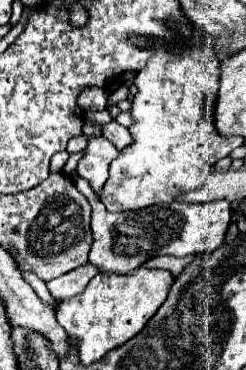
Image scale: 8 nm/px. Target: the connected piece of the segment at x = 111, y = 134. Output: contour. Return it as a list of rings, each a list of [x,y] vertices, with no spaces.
[[[110,121],[110,123],[106,123],[104,127],[102,127],[102,133],[104,133],[104,137],[118,149],[118,151],[122,151],[122,149],[126,149],[128,147],[128,143],[132,141],[132,135],[130,135],[130,131],[126,129],[126,127],[122,127],[122,125],[118,125],[116,121]]]

